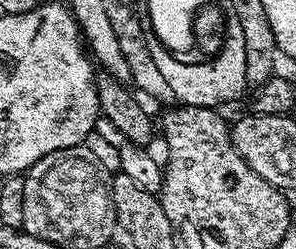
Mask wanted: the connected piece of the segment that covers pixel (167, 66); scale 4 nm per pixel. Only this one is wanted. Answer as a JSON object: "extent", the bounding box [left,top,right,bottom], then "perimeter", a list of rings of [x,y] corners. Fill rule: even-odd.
{"extent":[143,20,247,108],"perimeter":[[[235,20],[228,23],[225,42],[216,51],[218,53],[210,62],[197,62],[189,64],[177,58],[174,53],[166,49],[165,45],[155,36],[152,26],[143,21],[144,40],[148,51],[155,62],[160,75],[170,85],[174,99],[186,106],[207,106],[210,108],[221,108],[224,102],[233,102],[241,93],[247,89],[245,81],[245,65],[247,56],[243,52],[243,28]]]}

